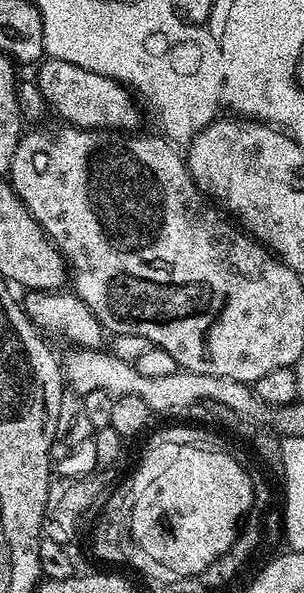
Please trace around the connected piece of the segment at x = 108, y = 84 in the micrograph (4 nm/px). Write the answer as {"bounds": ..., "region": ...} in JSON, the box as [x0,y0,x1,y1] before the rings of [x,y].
{"bounds":[34,59,140,131],"region":[[[45,59],[39,65],[40,73],[34,76],[37,87],[40,88],[44,101],[49,109],[56,112],[63,123],[75,128],[91,128],[93,130],[123,131],[136,130],[140,124],[140,108],[137,97],[125,85],[118,80],[111,80],[109,76],[94,74],[86,70],[83,64],[74,62],[62,62],[61,60]]]}

